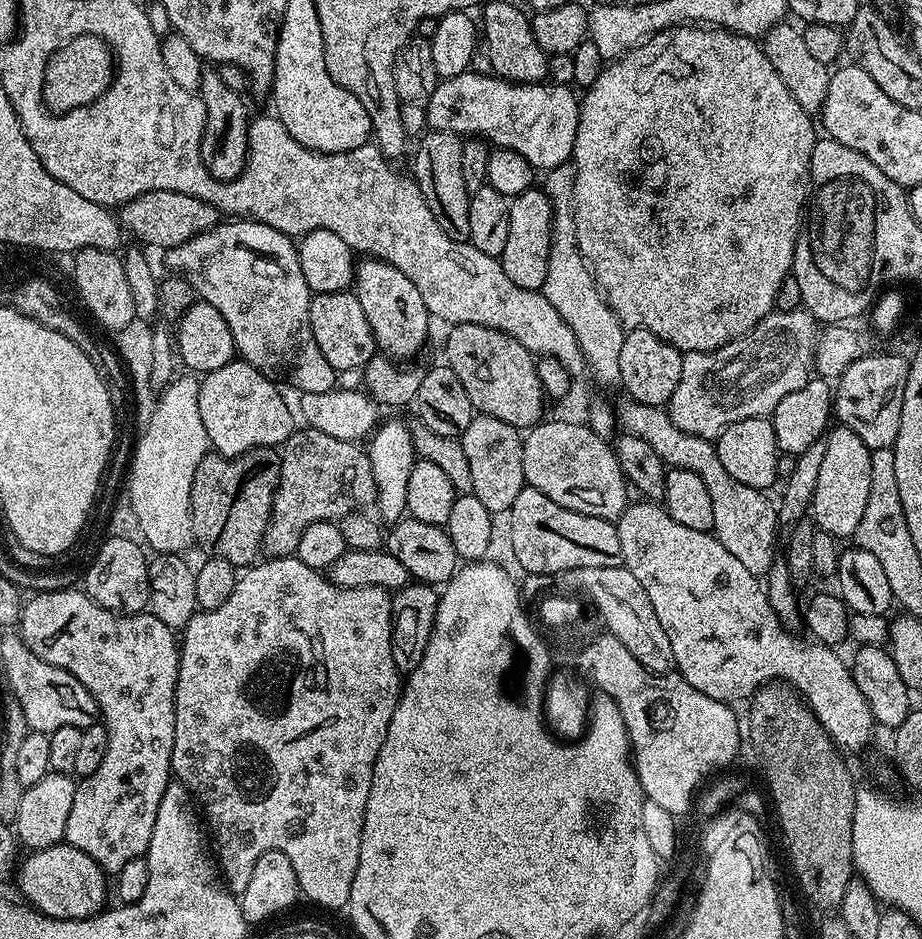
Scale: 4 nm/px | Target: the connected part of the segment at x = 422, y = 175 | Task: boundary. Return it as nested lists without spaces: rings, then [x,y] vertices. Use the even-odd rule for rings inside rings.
[[[428,130],[419,137],[420,145],[416,148],[416,185],[430,206],[430,214],[442,226],[450,238],[464,242],[470,234],[470,202],[466,182],[462,182],[462,146],[464,140],[454,132]]]

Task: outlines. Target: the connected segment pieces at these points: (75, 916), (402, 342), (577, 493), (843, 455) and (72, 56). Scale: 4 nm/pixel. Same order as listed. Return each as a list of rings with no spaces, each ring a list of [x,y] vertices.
[[[61,842],[29,851],[27,855],[18,864],[19,895],[37,912],[59,920],[81,920],[95,916],[105,907],[104,899],[110,896],[110,880],[90,854],[82,854],[82,850]]]
[[[375,258],[361,261],[356,264],[354,291],[358,302],[362,302],[362,310],[366,310],[366,322],[370,322],[376,347],[393,362],[411,361],[408,359],[418,355],[428,340],[430,317],[426,302],[422,302],[422,294],[402,270]]]
[[[545,419],[534,428],[527,429],[526,435],[523,437],[524,449],[522,450],[522,470],[524,471],[524,483],[527,487],[538,490],[542,494],[546,494],[546,498],[550,498],[550,502],[558,502],[558,506],[566,506],[566,510],[574,510],[578,514],[586,514],[594,518],[602,518],[603,520],[617,521],[630,503],[628,497],[628,488],[630,492],[630,484],[626,479],[626,474],[620,469],[620,458],[616,455],[613,445],[607,440],[603,440],[598,434],[594,434],[594,430],[588,428],[587,423],[571,424],[568,420],[551,420]]]
[[[843,426],[833,427],[827,433],[827,437],[826,454],[822,458],[822,467],[818,469],[818,486],[812,499],[810,516],[819,531],[837,538],[843,538],[843,536],[852,538],[855,537],[858,530],[858,522],[862,522],[866,501],[870,499],[870,458],[873,449],[868,448],[866,442],[862,442],[862,438],[858,438],[858,434],[854,434],[854,430]]]
[[[79,36],[68,40],[48,59],[44,71],[44,103],[53,112],[69,112],[94,102],[112,85],[114,53],[97,36]]]

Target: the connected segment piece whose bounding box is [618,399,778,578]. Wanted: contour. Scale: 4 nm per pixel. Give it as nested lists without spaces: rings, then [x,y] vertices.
[[[629,399],[627,403],[618,408],[619,423],[623,427],[625,424],[628,427],[625,429],[630,430],[631,435],[640,436],[646,442],[650,442],[652,451],[657,452],[664,459],[665,465],[694,470],[694,474],[698,474],[698,478],[702,478],[702,482],[706,482],[706,490],[710,494],[710,502],[714,505],[714,535],[716,539],[720,540],[722,546],[726,546],[726,550],[730,550],[730,554],[734,554],[734,558],[738,558],[738,562],[742,562],[742,566],[746,566],[746,570],[750,570],[753,576],[760,578],[767,574],[778,556],[778,544],[776,548],[776,528],[778,529],[777,505],[773,501],[771,504],[764,497],[767,495],[761,489],[754,486],[746,486],[743,482],[738,482],[738,478],[730,478],[730,474],[726,474],[726,469],[723,468],[722,462],[718,462],[718,454],[713,441],[704,440],[701,436],[686,434],[682,430],[678,430],[678,426],[672,424],[668,418],[667,411],[663,407],[654,404],[640,404],[634,399]]]

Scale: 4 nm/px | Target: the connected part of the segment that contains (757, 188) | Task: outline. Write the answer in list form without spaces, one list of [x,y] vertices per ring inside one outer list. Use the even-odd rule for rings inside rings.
[[[678,24],[675,28],[667,28],[661,32],[656,32],[649,36],[643,44],[637,48],[632,48],[618,60],[613,60],[598,74],[598,78],[583,93],[580,100],[580,117],[578,118],[578,134],[574,138],[574,150],[570,161],[576,169],[574,178],[574,230],[578,234],[578,250],[584,255],[584,261],[592,269],[592,277],[596,279],[596,284],[604,293],[604,298],[614,310],[614,314],[619,318],[625,329],[631,330],[641,328],[650,330],[660,340],[664,340],[670,346],[674,346],[680,353],[686,352],[713,352],[716,348],[726,346],[732,340],[742,338],[747,332],[752,332],[762,318],[766,318],[776,308],[776,295],[778,286],[789,276],[794,262],[794,250],[796,249],[796,239],[800,237],[802,227],[802,217],[806,212],[806,205],[810,195],[810,177],[808,167],[810,166],[810,154],[814,150],[818,133],[812,129],[813,117],[798,102],[794,102],[794,94],[786,90],[786,85],[782,78],[778,78],[778,70],[770,66],[770,58],[764,53],[763,47],[751,36],[741,36],[739,32],[730,32],[726,28],[715,26],[697,26],[694,24]]]

